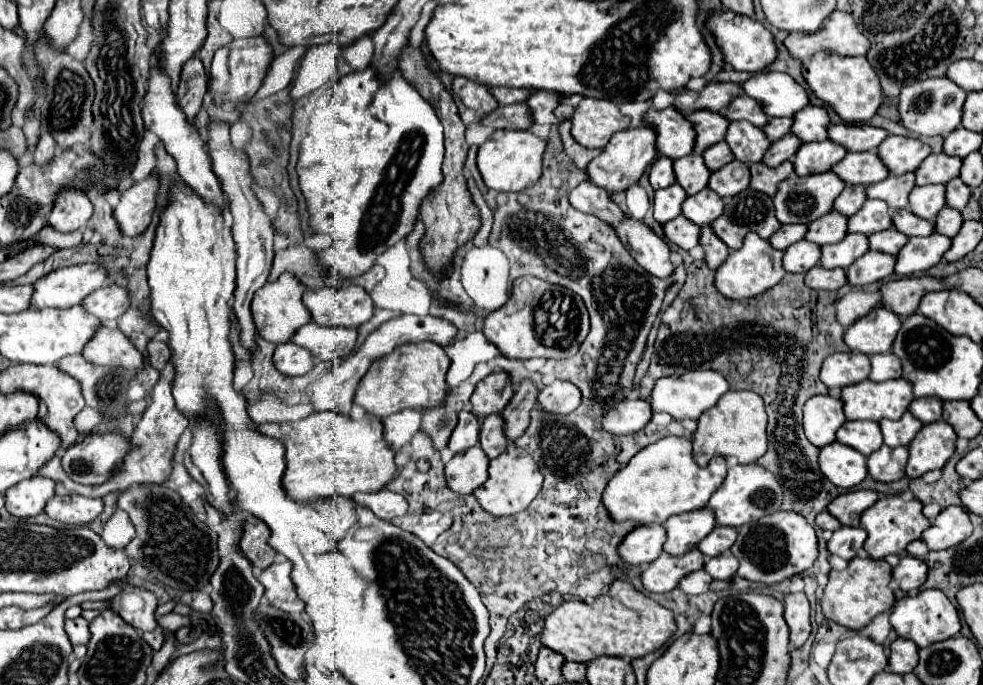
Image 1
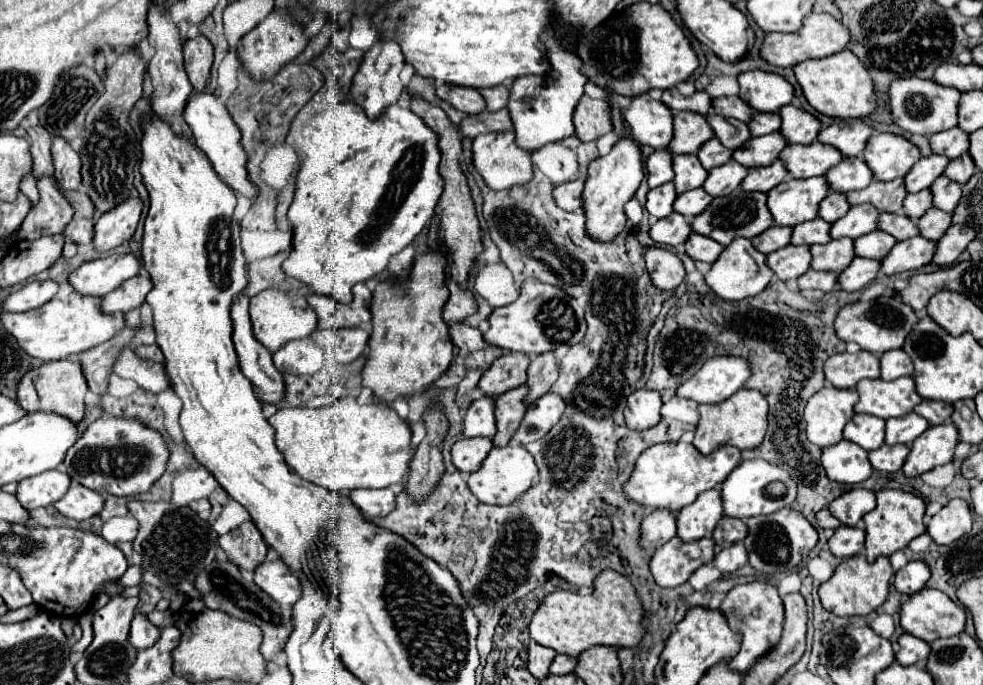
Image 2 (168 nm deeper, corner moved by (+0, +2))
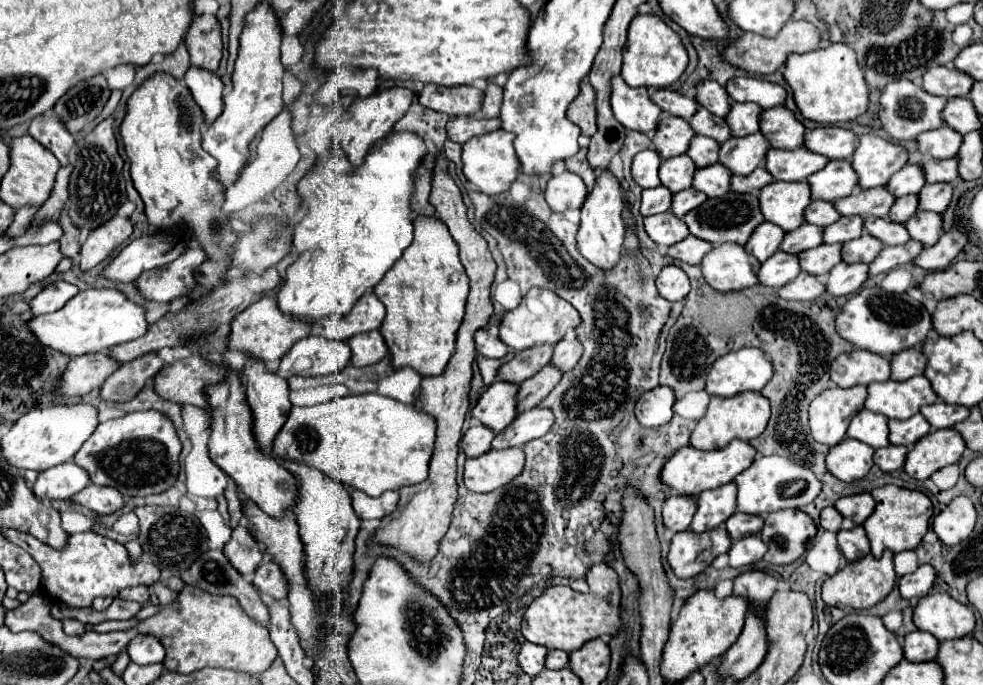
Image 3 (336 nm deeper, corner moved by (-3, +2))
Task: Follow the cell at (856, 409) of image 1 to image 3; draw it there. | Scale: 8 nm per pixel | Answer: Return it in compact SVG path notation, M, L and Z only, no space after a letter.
M912 377L908 381L884 381L868 385L868 399L864 407L892 419L908 419L918 413L922 405L936 403L938 395L932 391L926 377Z

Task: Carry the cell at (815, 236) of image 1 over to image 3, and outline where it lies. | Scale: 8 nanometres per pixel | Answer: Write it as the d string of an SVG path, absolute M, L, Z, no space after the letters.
M804 223L796 231L786 233L784 243L782 243L780 249L786 251L786 253L796 253L798 255L798 253L802 253L806 249L812 249L812 247L822 245L822 233L824 233L824 227Z

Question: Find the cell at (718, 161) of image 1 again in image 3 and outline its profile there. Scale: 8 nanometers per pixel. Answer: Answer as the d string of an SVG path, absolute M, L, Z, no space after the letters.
M696 135L690 143L690 149L686 155L692 157L692 161L696 163L698 169L708 167L718 163L718 153L720 153L720 143L712 137L704 137L704 135Z

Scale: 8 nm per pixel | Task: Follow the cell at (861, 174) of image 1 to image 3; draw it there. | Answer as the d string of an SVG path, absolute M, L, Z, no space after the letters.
M830 161L822 171L808 177L812 187L812 197L824 201L836 201L852 195L858 189L858 175L850 161Z

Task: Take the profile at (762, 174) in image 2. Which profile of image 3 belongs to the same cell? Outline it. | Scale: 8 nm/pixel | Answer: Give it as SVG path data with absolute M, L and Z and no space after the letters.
M758 167L750 175L744 175L744 177L734 175L732 177L732 191L736 191L736 193L756 193L762 187L770 185L772 181L774 181L774 177L768 171L764 171L764 167Z

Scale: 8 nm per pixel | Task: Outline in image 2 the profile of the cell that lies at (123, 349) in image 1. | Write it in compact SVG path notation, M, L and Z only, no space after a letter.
M125 347L113 367L113 371L119 377L125 379L133 379L135 383L139 383L141 389L151 391L151 393L163 393L165 389L171 387L171 379L163 367L163 363L155 363L155 361L143 361L135 355L133 349Z

